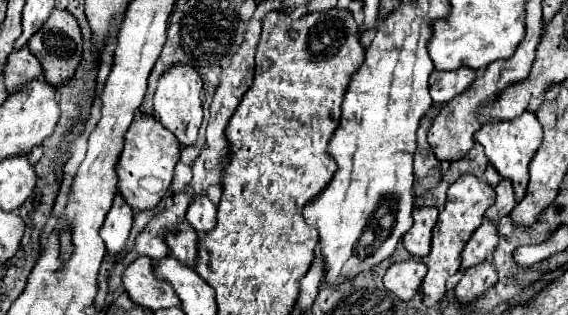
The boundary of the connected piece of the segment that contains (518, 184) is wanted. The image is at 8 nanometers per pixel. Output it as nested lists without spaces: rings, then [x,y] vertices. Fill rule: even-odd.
[[[524,111],[516,119],[488,121],[488,123],[484,123],[484,127],[480,127],[476,131],[474,139],[484,147],[484,153],[488,157],[490,165],[494,165],[496,171],[502,177],[512,179],[514,191],[516,191],[516,199],[520,201],[524,197],[526,183],[528,183],[528,165],[530,165],[530,159],[534,157],[534,151],[538,151],[538,147],[542,143],[542,127],[540,127],[540,123],[536,119],[536,113],[534,111]]]

